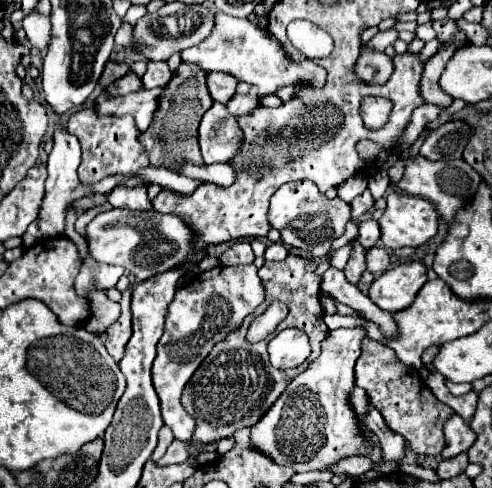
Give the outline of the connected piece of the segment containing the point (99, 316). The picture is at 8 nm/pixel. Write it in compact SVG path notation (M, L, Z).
M93 288L89 290L87 294L87 302L89 302L89 318L87 322L83 324L83 328L95 336L105 336L107 328L111 324L117 322L119 314L121 314L121 306L119 302L113 302L109 300L107 296L107 290L99 290L99 288Z

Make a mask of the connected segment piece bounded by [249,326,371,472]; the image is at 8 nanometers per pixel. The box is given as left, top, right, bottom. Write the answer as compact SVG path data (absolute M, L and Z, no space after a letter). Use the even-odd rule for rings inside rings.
M363 326L357 328L339 328L329 332L329 336L321 344L321 354L315 358L305 372L295 376L289 384L289 388L279 396L279 400L261 416L257 424L251 428L251 448L265 454L279 466L289 466L295 472L307 472L307 470L325 470L327 466L339 462L341 458L349 456L365 456L371 448L367 436L361 430L361 424L357 424L357 416L353 416L353 410L349 408L349 388L353 388L353 366L361 354L361 342L367 336Z

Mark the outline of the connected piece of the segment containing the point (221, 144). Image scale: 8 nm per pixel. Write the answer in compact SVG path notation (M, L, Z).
M213 102L199 126L199 144L205 164L229 162L243 146L243 130L225 104Z

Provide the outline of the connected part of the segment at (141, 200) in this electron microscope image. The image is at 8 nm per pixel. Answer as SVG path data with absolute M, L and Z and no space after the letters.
M117 184L107 200L113 204L113 208L129 208L129 210L151 210L151 200L147 198L147 188L145 186L133 186L125 188Z

